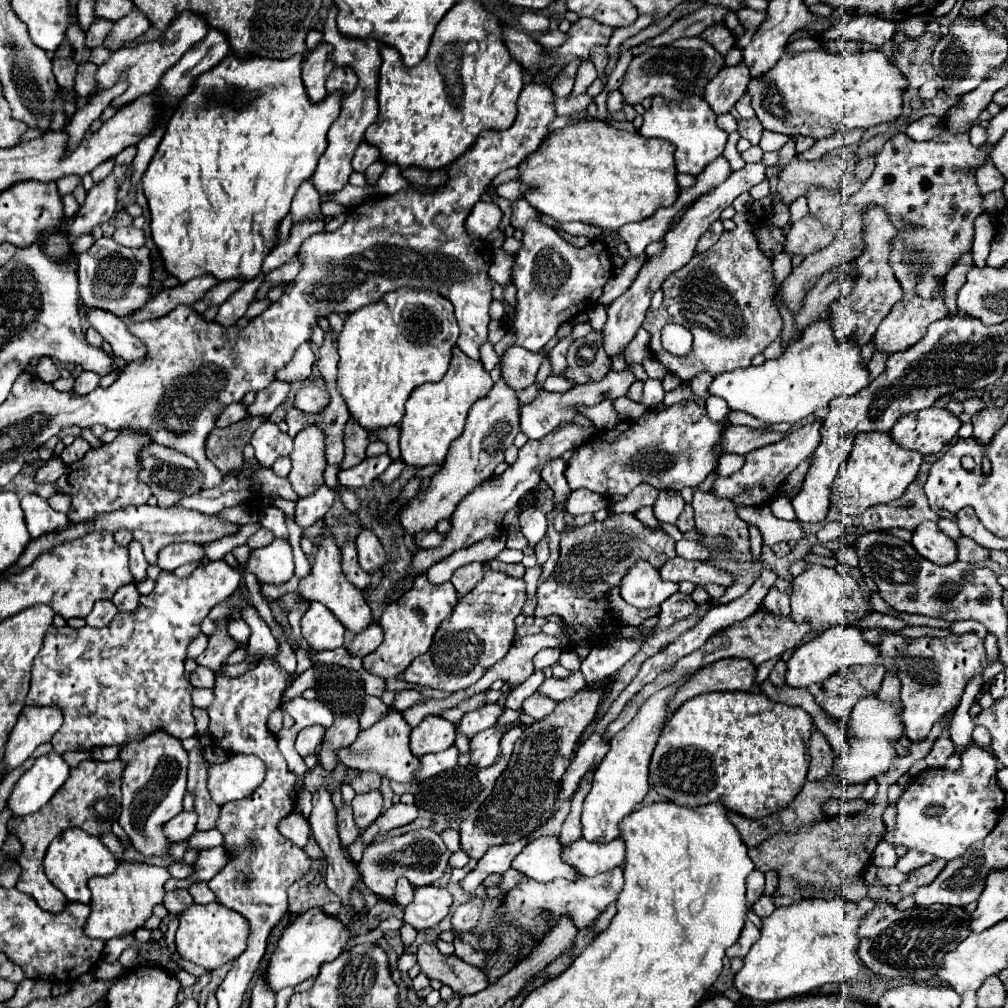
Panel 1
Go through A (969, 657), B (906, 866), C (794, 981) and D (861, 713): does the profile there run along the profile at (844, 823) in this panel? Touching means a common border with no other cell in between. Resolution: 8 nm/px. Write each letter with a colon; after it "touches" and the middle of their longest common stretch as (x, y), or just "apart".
A: touches (928, 732)
B: apart
C: touches (819, 897)
D: touches (888, 769)

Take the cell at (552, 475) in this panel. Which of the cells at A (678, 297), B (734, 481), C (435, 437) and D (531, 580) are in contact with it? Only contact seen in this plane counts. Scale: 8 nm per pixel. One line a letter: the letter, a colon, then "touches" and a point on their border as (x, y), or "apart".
A: apart
B: apart
C: apart
D: apart

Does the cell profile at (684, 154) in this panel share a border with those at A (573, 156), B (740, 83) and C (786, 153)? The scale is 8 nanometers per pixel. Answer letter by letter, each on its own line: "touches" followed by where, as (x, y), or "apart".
A: touches (667, 141)
B: touches (708, 105)
C: apart

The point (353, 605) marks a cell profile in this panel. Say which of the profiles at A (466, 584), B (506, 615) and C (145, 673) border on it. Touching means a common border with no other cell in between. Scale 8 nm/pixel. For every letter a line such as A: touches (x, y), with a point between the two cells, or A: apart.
A: apart
B: apart
C: touches (284, 583)

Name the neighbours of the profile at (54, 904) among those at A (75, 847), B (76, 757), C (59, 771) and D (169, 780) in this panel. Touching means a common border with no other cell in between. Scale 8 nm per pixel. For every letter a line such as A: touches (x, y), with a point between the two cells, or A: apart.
A: touches (48, 847)
B: touches (79, 762)
C: touches (48, 801)
D: touches (120, 788)

